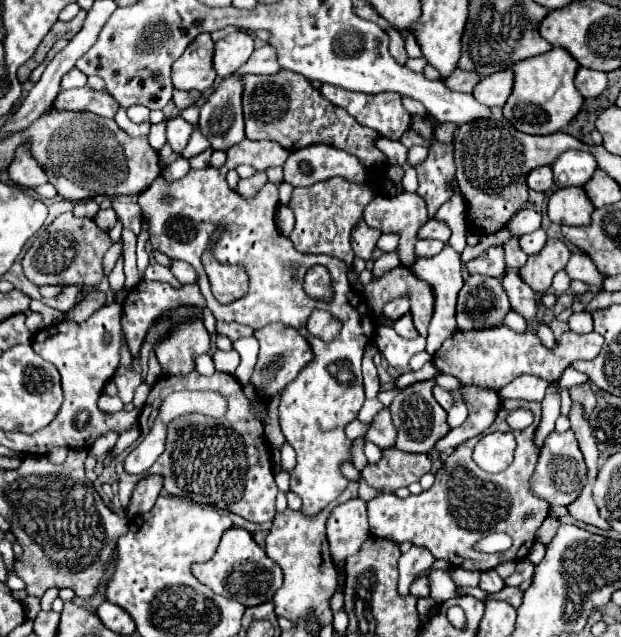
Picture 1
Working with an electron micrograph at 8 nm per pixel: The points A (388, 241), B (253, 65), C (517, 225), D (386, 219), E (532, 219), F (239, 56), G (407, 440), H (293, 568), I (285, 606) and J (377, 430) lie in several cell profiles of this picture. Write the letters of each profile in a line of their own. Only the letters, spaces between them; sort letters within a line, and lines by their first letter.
A
B
C E
D
F
G
H I
J

